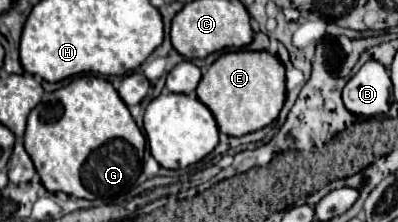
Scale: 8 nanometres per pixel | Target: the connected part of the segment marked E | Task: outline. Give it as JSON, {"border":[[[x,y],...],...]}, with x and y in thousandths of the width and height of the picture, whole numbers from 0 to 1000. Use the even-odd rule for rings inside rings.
{"border":[[[593,225],[558,243],[508,342],[492,396],[497,450],[533,505],[548,586],[573,613],[613,613],[673,568],[719,450],[714,288],[678,234]]]}

